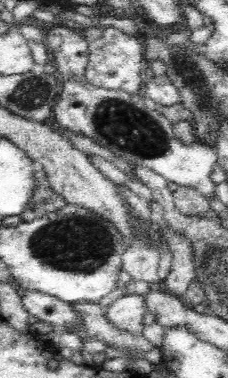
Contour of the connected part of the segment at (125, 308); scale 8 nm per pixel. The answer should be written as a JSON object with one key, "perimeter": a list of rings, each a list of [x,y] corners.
{"perimeter":[[[139,294],[125,295],[116,299],[105,308],[105,317],[115,324],[116,328],[127,330],[132,334],[143,334],[142,318],[146,314],[143,297]]]}

